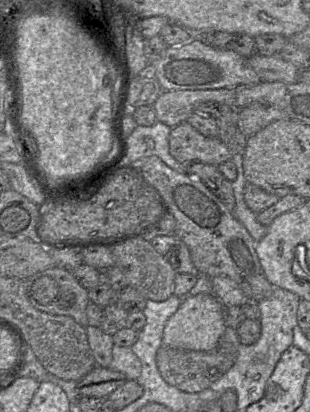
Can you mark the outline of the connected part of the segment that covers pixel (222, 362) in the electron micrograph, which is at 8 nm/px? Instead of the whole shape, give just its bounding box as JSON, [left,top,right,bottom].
[156,327,240,393]

